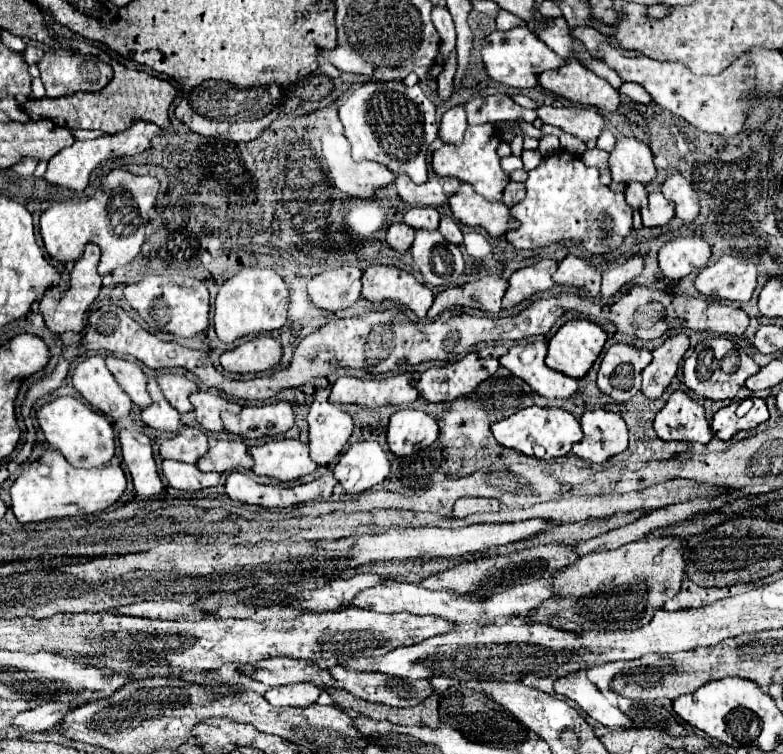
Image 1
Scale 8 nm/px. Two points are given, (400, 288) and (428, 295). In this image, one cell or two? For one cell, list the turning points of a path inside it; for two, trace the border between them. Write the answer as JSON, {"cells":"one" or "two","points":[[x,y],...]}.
{"cells":"one","points":[[414,296]]}

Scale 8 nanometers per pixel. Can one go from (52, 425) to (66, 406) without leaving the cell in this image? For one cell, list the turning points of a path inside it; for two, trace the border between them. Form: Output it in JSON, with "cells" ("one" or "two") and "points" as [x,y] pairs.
{"cells":"one","points":[[64,419]]}

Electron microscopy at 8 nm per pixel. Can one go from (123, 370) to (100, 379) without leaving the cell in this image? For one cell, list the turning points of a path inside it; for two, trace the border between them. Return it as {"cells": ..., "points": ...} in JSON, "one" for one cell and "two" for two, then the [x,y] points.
{"cells":"two","points":[[105,354],[105,363],[108,370],[111,372],[111,375],[114,375],[123,391],[130,396],[134,408]]}

